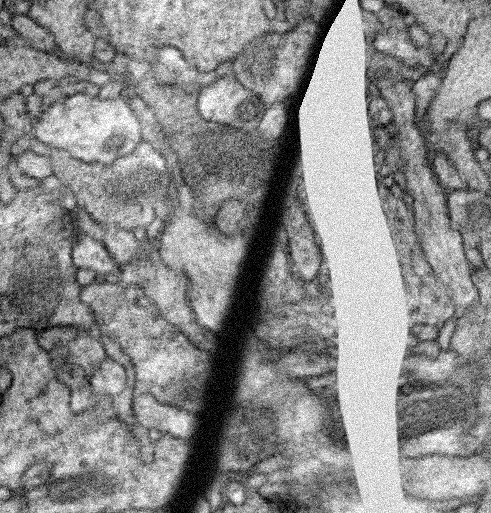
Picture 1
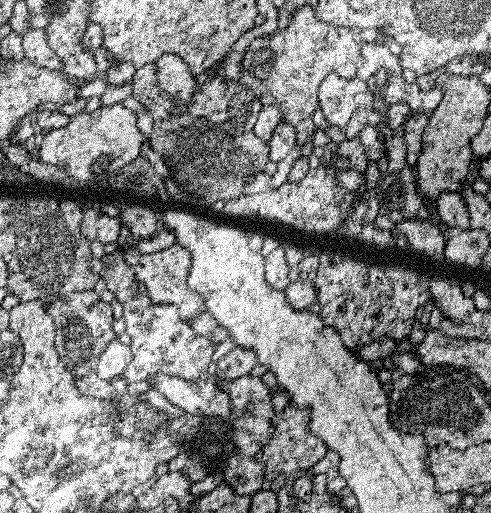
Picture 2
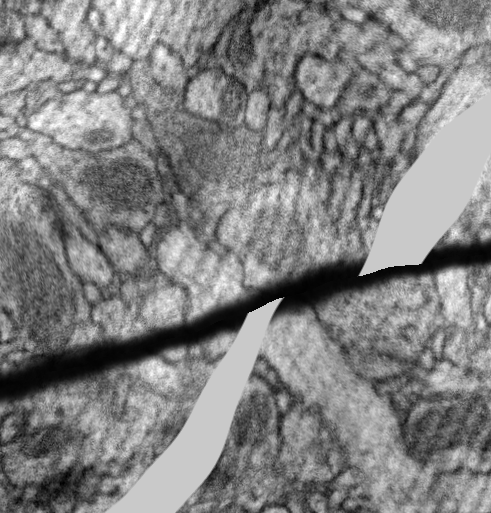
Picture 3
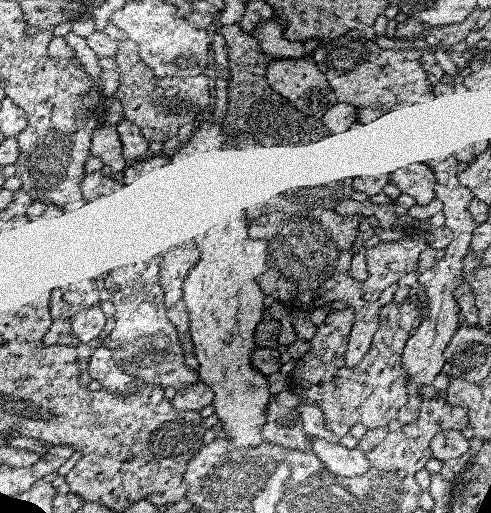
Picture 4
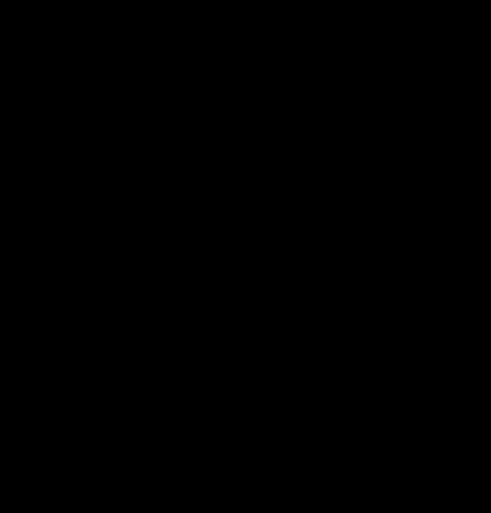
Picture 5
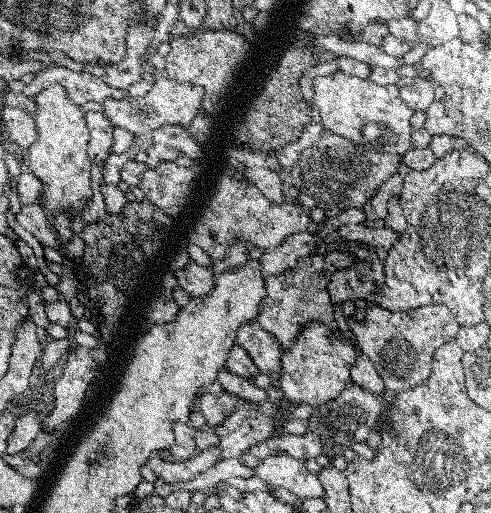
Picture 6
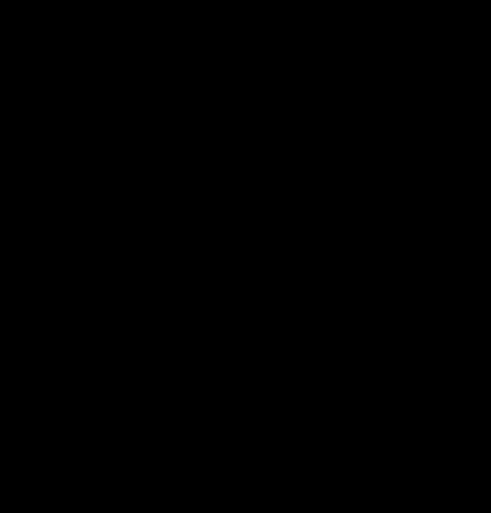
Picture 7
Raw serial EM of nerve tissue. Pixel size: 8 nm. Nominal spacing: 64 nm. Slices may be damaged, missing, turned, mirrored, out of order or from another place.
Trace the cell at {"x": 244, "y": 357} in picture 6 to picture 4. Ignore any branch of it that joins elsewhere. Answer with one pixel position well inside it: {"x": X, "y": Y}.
{"x": 194, "y": 398}

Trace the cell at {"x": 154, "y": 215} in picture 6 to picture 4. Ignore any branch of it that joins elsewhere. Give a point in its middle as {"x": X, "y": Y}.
{"x": 371, "y": 393}

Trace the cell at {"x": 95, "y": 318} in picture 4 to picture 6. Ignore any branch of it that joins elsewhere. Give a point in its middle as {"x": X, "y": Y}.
{"x": 362, "y": 373}

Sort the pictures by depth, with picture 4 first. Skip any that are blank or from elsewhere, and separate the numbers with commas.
4, 1, 3, 2, 6

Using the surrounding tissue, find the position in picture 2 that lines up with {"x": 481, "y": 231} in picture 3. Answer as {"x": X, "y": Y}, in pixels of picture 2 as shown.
{"x": 441, "y": 196}

